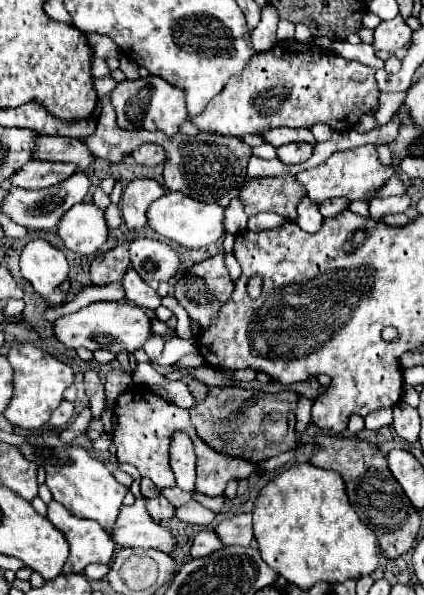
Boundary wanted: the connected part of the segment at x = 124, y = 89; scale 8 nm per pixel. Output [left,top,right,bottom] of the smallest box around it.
[110,74,188,136]

